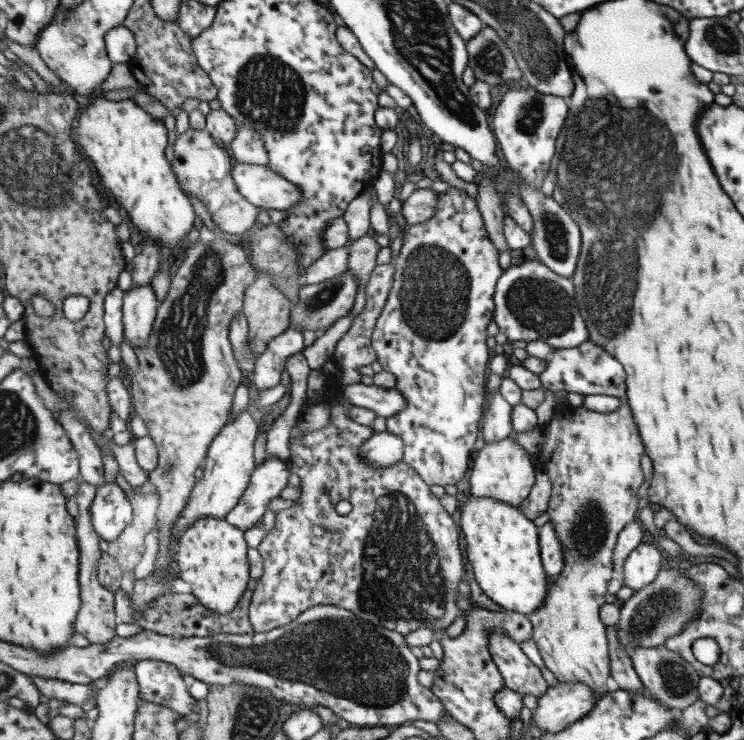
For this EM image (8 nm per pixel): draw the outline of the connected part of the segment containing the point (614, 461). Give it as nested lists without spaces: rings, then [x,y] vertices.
[[[626,398],[617,412],[595,412],[585,405],[565,407],[557,409],[547,423],[549,426],[542,428],[540,452],[547,456],[545,467],[547,476],[551,477],[553,490],[545,513],[561,542],[565,569],[548,590],[545,603],[529,614],[534,630],[533,639],[546,668],[553,672],[559,682],[585,681],[593,687],[595,700],[599,702],[614,688],[608,626],[602,620],[600,612],[607,604],[609,582],[615,577],[613,552],[617,536],[627,524],[633,522],[633,516],[637,512],[637,488],[643,482],[639,460],[643,456],[644,444],[641,444],[641,436],[637,434],[635,417]]]

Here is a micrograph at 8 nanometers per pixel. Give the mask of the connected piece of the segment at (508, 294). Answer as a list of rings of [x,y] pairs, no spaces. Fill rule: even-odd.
[[[539,259],[524,260],[503,270],[495,286],[493,321],[510,343],[542,340],[552,348],[577,348],[591,341],[591,333],[576,300],[573,279],[559,276]]]

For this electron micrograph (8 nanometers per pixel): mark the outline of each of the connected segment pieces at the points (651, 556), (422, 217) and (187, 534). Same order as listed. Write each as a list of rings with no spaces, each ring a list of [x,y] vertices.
[[[639,542],[626,558],[623,568],[625,586],[633,593],[655,579],[661,569],[662,555],[658,548],[648,542]]]
[[[416,189],[402,204],[402,216],[411,225],[429,222],[431,216],[437,214],[439,193],[431,189]]]
[[[209,516],[191,524],[178,540],[176,562],[180,578],[190,585],[192,594],[207,608],[227,614],[240,604],[247,592],[251,569],[245,532],[227,520]]]

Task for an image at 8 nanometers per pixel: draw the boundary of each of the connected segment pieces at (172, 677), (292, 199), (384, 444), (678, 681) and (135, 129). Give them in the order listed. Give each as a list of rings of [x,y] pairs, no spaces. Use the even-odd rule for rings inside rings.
[[[139,660],[134,666],[140,683],[141,699],[167,705],[183,718],[200,709],[189,694],[189,679],[173,664],[161,660]]]
[[[238,161],[233,165],[236,186],[251,204],[286,211],[301,204],[303,190],[270,167]]]
[[[387,430],[376,433],[361,446],[361,455],[377,467],[393,466],[404,460],[405,441]]]
[[[664,644],[657,647],[632,650],[633,670],[639,677],[644,690],[657,700],[658,704],[665,704],[672,710],[682,710],[698,699],[697,681],[699,676],[696,670],[680,657],[679,654],[669,651]]]
[[[96,93],[77,120],[77,142],[97,165],[104,186],[113,193],[113,200],[127,212],[127,218],[137,228],[143,240],[153,237],[167,252],[188,236],[195,226],[195,210],[183,192],[167,160],[167,146],[172,146],[172,134],[133,99],[113,102]]]

